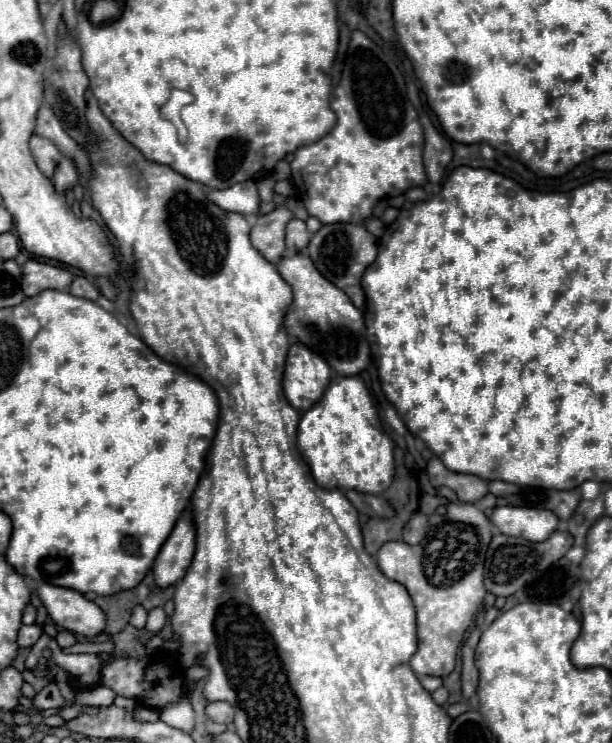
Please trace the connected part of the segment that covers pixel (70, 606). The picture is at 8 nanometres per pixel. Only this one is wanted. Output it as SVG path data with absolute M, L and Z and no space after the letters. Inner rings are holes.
M44 584L38 588L38 594L50 618L60 628L86 638L92 638L104 632L106 628L104 612L94 602L86 600L80 592Z

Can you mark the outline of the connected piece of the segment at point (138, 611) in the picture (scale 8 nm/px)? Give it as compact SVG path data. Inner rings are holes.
M142 605L136 606L132 611L132 616L130 618L130 624L136 629L141 630L145 628L147 622L147 612Z

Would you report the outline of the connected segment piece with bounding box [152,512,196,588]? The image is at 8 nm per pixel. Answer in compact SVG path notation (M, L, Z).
M188 512L176 522L172 534L168 536L166 544L160 548L160 554L154 560L154 582L158 588L168 588L182 580L186 568L190 568L190 560L194 558L196 546L196 528Z

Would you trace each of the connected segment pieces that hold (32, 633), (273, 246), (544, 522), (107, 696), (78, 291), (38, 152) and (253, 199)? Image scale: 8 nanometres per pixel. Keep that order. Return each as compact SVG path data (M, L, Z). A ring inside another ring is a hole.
M32 624L32 626L22 626L18 632L18 646L34 646L38 636L42 634L42 626Z
M278 206L272 212L258 216L252 226L250 240L254 248L272 264L276 264L276 260L280 260L286 250L284 228L292 218L294 218L292 210L288 210L286 206Z
M498 506L492 510L490 520L502 534L522 536L534 542L544 542L558 526L554 512L520 506Z
M96 686L92 690L80 690L76 692L74 702L84 706L110 706L116 700L116 692L106 686Z
M84 276L74 278L74 282L70 284L68 290L70 290L70 294L80 296L80 298L86 298L86 300L98 300L98 296L100 296L98 288L88 278L84 278Z
M32 136L32 140L30 140L30 152L32 152L32 156L34 156L40 172L46 178L52 178L56 164L62 160L60 150L54 144L50 144L46 138Z
M252 180L234 184L232 188L226 188L226 190L210 190L206 196L222 210L238 212L238 214L256 214L260 204L258 190Z

